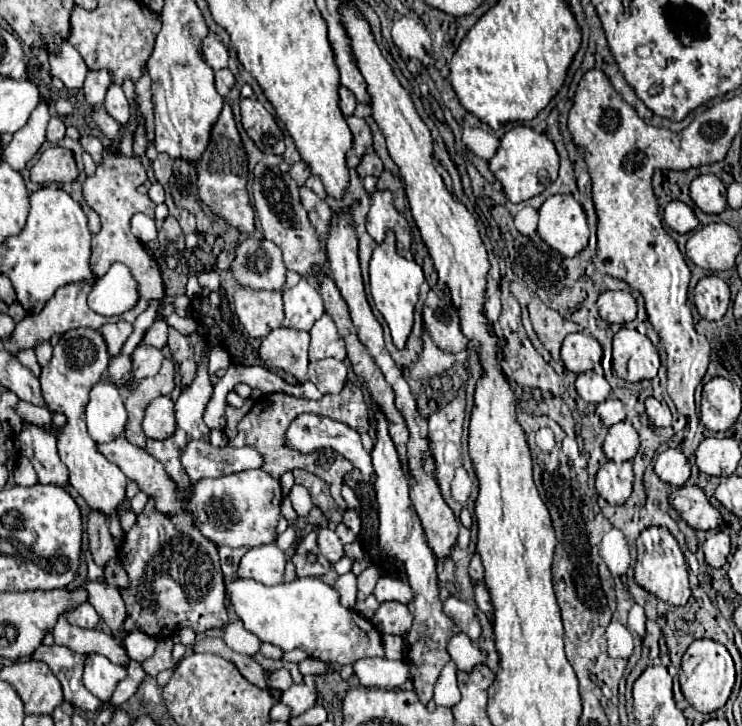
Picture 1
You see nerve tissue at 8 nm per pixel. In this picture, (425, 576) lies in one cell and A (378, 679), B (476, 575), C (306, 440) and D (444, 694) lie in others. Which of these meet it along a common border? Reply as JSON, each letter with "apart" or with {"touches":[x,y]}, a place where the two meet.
{"A":{"touches":[408,668]},"B":"apart","C":{"touches":[373,468]},"D":{"touches":[437,679]}}

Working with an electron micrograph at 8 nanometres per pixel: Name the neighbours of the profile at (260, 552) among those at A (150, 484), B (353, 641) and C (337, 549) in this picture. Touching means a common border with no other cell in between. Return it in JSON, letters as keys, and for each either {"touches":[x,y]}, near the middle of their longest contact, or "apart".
{"A":{"touches":[261,545]},"B":{"touches":[259,581]},"C":"apart"}

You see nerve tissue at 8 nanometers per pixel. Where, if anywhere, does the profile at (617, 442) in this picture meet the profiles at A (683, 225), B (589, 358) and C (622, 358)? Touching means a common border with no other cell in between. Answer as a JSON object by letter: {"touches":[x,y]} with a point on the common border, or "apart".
{"A":"apart","B":"apart","C":"apart"}

